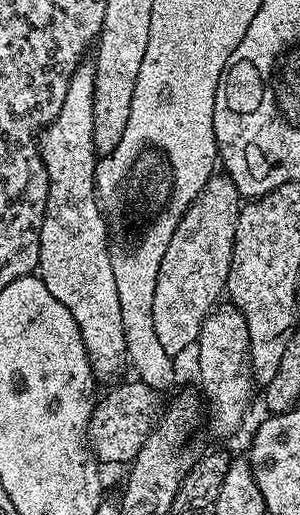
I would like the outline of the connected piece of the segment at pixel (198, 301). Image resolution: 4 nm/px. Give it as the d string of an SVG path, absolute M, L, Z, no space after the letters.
M214 175L199 191L199 195L187 207L187 211L177 218L177 226L171 235L171 243L167 243L167 251L163 254L163 263L159 263L159 279L155 279L155 332L163 351L171 358L180 358L185 348L196 346L197 336L207 319L209 312L222 300L226 292L225 284L229 268L233 262L233 244L235 243L235 227L239 223L243 198L235 183L224 175Z

